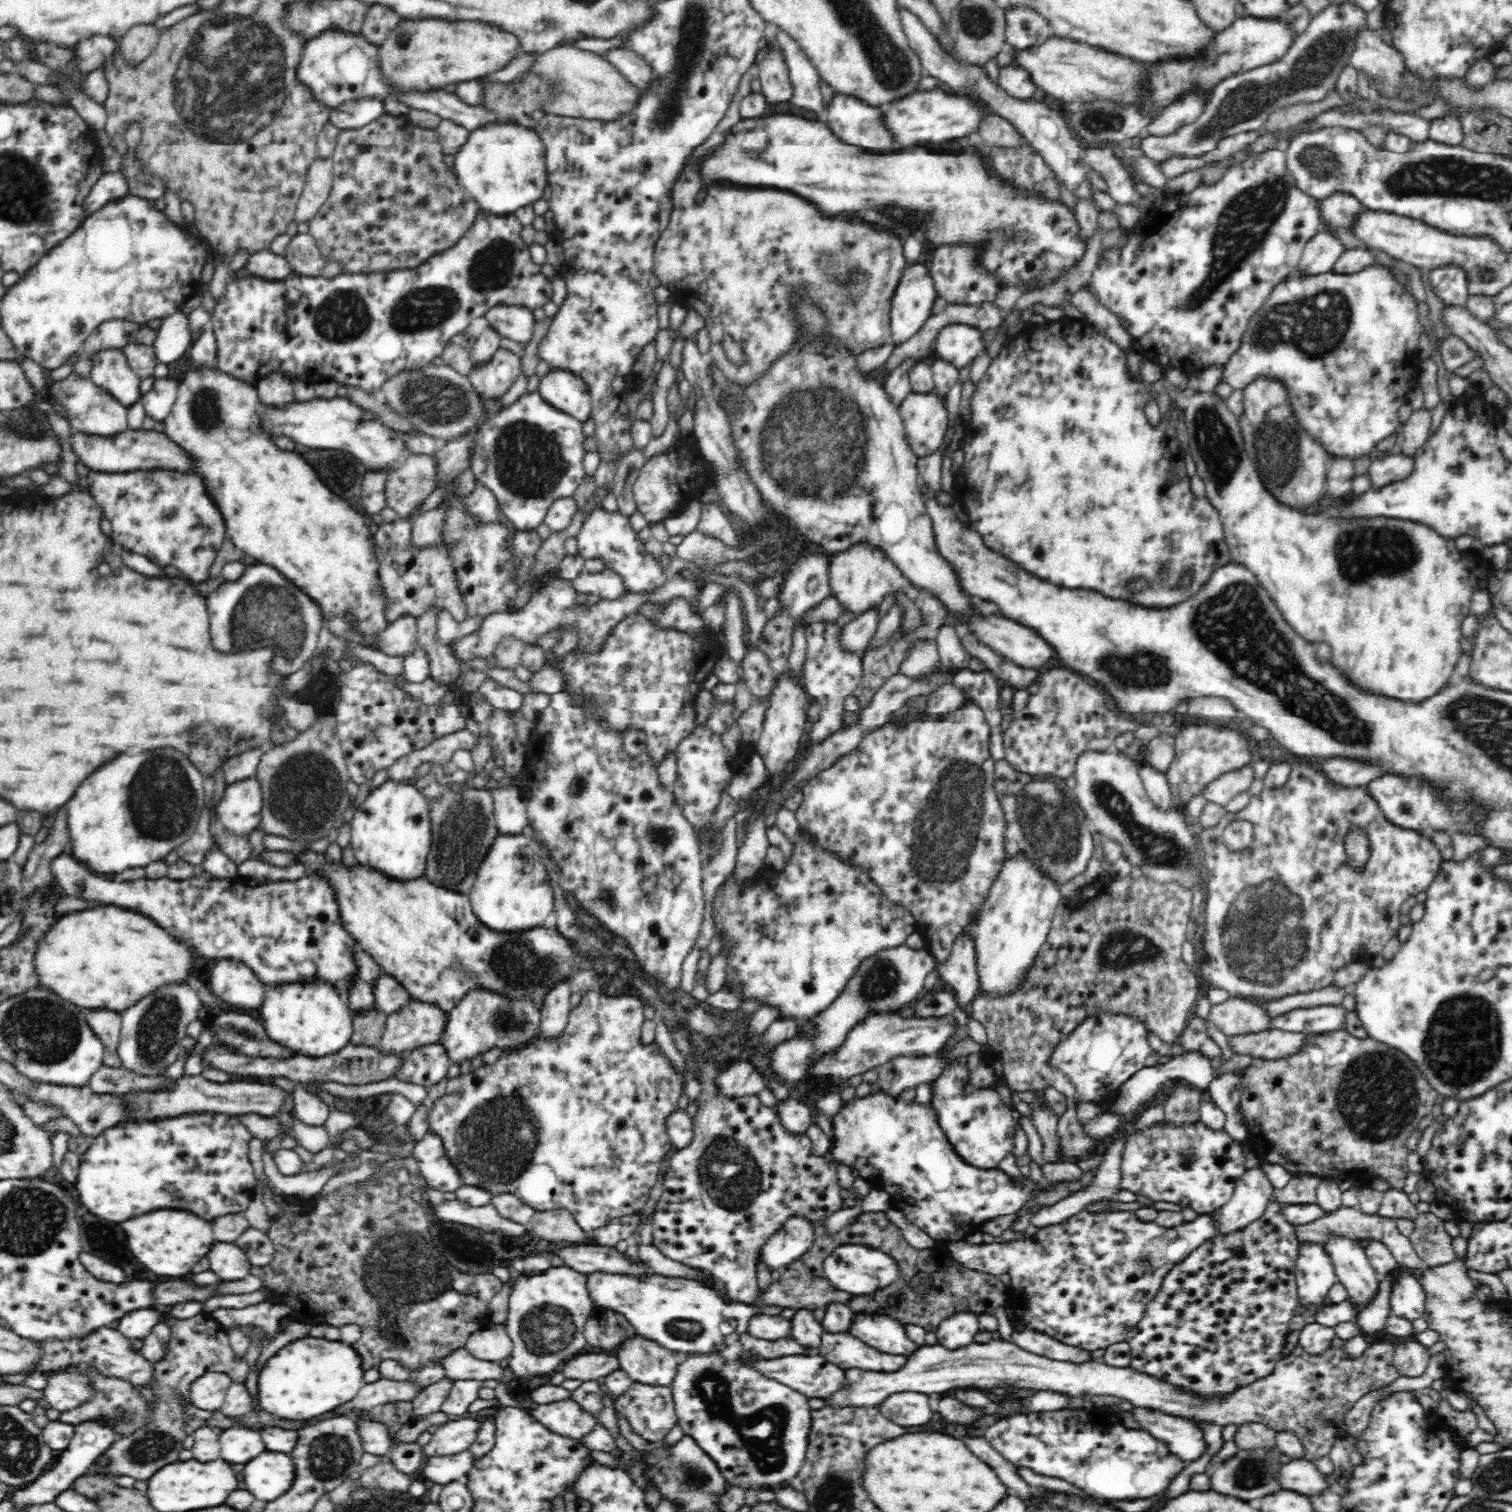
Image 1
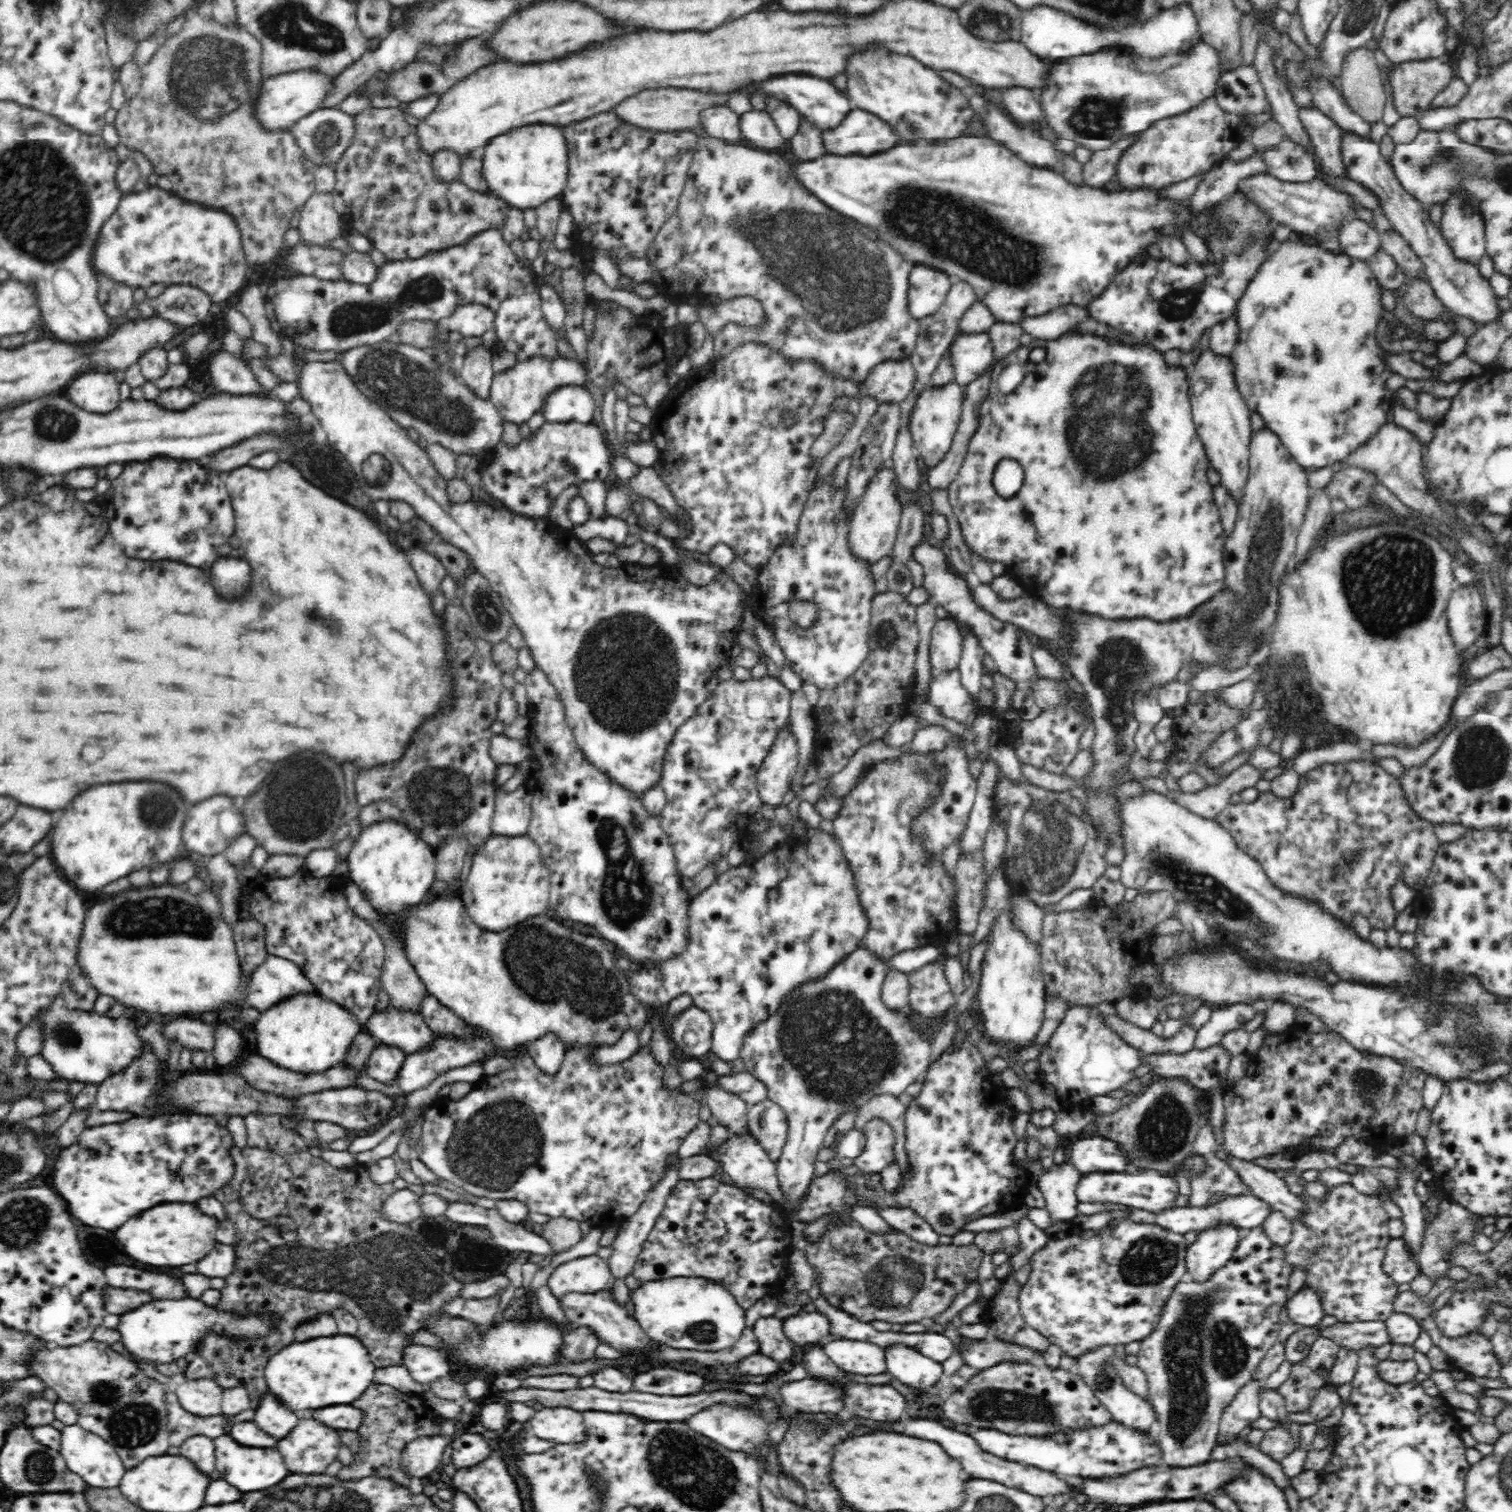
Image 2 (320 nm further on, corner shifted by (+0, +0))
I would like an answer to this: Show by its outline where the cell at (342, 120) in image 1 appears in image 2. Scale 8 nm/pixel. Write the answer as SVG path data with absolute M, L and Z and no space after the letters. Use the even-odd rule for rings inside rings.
M336 107L321 108L301 118L289 130L296 137L298 145L304 149L306 156L314 165L335 162L343 155L343 152L351 145L355 134L354 115L346 114Z

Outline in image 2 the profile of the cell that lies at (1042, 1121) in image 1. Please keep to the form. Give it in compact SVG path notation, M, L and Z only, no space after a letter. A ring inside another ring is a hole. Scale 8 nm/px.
M1070 1162L1050 1166L1037 1180L1037 1187L1042 1191L1046 1209L1054 1222L1066 1222L1077 1216L1078 1201L1075 1198L1075 1184L1081 1172Z

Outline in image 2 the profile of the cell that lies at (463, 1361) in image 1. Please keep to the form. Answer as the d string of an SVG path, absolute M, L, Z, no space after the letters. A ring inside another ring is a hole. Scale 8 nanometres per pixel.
M416 1344L405 1350L405 1368L417 1383L428 1383L448 1377L455 1370L445 1354L438 1349Z

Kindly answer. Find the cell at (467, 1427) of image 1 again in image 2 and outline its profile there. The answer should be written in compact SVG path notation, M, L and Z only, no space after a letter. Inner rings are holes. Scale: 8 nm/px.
M440 1434L418 1437L408 1442L406 1448L402 1450L400 1467L410 1476L426 1481L440 1466L442 1454L446 1452L446 1446L450 1446L454 1438L455 1435Z

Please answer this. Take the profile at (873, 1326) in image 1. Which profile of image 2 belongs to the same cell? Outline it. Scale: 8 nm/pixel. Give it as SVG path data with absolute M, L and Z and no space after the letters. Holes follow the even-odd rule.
M892 1344L886 1348L888 1372L900 1382L914 1388L932 1388L943 1374L943 1366L907 1344Z

